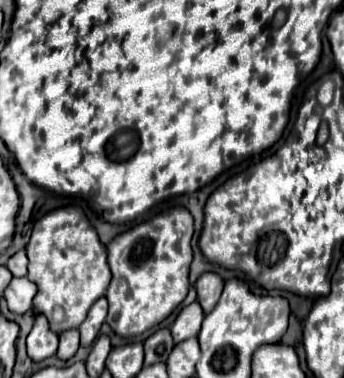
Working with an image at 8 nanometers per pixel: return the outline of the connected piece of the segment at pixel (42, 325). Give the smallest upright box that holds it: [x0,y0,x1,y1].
[26,314,58,362]

